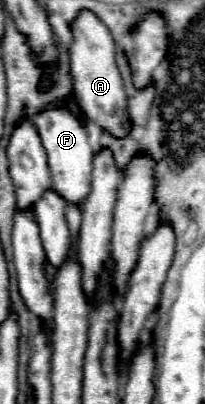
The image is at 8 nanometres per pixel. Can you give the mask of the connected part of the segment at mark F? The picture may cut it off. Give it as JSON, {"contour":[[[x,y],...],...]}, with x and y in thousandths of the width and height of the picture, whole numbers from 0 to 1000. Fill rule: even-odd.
{"contour":[[[317,260],[298,270],[220,275],[220,280],[180,285],[161,309],[180,319],[180,334],[200,339],[210,369],[239,394],[239,423],[249,423],[249,443],[259,443],[249,468],[288,488],[307,488],[317,502],[395,507],[415,498],[415,488],[444,478],[444,399],[454,399],[415,309],[395,300],[376,300],[376,290]]]}

